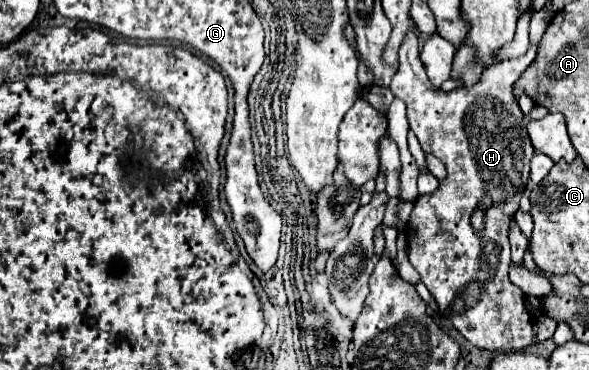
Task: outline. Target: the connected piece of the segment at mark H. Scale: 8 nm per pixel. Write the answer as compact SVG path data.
M409 33L399 49L399 69L389 85L393 95L405 101L409 129L417 135L423 151L433 153L447 167L447 177L439 181L437 191L419 195L413 205L407 225L409 261L437 301L441 315L447 317L471 345L487 351L523 351L531 345L535 335L535 323L525 305L527 295L509 279L509 227L519 211L519 201L529 181L529 161L535 155L513 85L531 65L535 55L537 47L531 45L523 57L507 59L501 65L485 69L475 85L445 93L439 87L433 87L425 77L425 67L421 65L417 49L417 35Z

